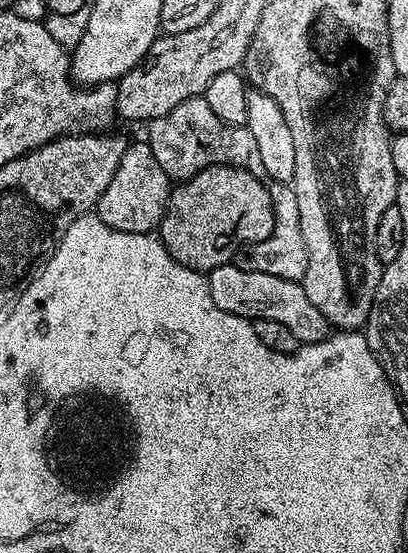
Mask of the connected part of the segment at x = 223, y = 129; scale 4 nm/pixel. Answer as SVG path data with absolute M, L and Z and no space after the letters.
M195 96L174 106L170 114L154 118L147 128L146 143L150 150L154 150L154 158L158 158L158 166L166 170L169 181L189 180L194 174L219 164L241 168L254 174L254 178L268 180L254 134L250 134L247 126L230 126L222 122L222 118L210 110L210 102L206 102L203 96Z

